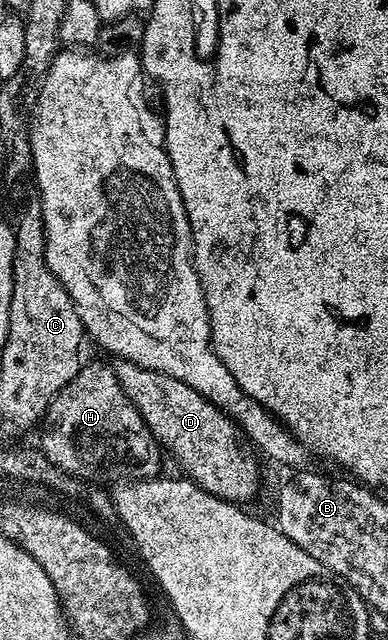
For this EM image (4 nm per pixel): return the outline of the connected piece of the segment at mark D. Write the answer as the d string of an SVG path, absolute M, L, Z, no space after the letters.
M119 358L113 361L112 367L123 392L142 414L157 441L172 452L183 473L208 493L247 505L247 500L260 490L260 468L257 460L240 444L240 432L232 420L178 378Z

